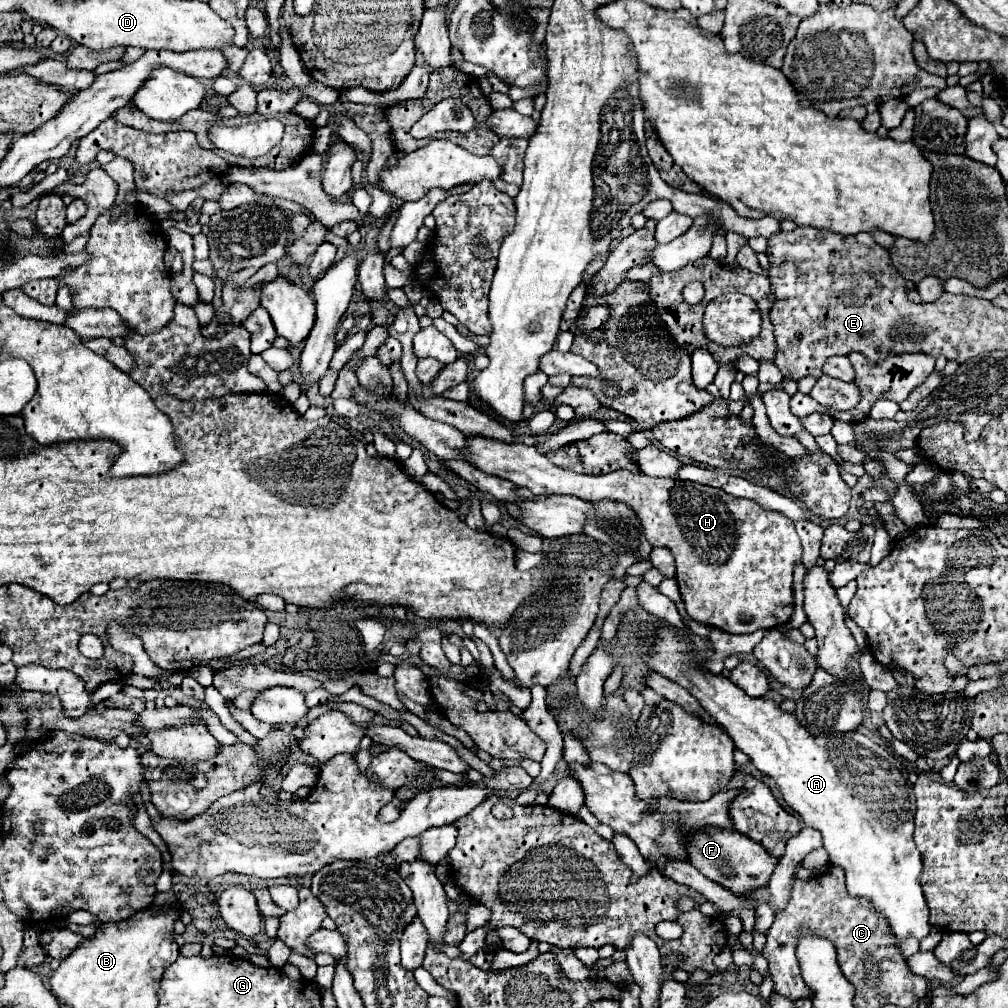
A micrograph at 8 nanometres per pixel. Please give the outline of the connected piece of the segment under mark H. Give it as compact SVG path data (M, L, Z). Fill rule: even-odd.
M482 436L468 438L470 460L482 472L492 476L500 476L510 480L516 486L528 488L536 496L576 496L586 502L600 500L616 500L628 504L644 524L644 536L652 546L670 548L676 558L676 582L680 586L680 596L686 606L686 612L692 620L702 622L706 626L720 628L730 634L752 634L760 628L776 628L790 620L794 612L792 600L792 570L796 564L802 564L802 546L798 534L794 530L794 522L784 514L768 512L760 508L752 500L740 500L720 492L716 488L708 488L704 484L672 480L672 478L652 478L644 474L634 474L628 470L616 470L606 476L586 476L576 474L572 470L564 470L554 466L544 454L540 454L534 446L526 444L502 444L498 440L488 440ZM742 616L750 616L750 620L742 620Z

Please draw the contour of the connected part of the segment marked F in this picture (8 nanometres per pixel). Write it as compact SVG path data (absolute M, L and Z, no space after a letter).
M704 828L688 840L688 860L696 866L706 878L722 884L734 894L748 894L756 888L768 884L778 860L770 856L758 842L746 838L738 830L720 830Z

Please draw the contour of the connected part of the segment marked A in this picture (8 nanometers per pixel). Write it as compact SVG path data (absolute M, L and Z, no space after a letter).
M664 628L656 632L656 642L644 648L646 652L644 662L650 664L654 672L686 688L700 702L700 706L710 716L714 716L716 722L720 722L720 726L734 740L736 748L748 754L748 758L760 772L776 780L788 806L794 808L806 824L820 830L824 838L824 848L830 858L828 862L832 866L840 866L846 872L846 888L850 896L868 900L872 908L888 920L890 930L896 936L900 938L912 936L918 940L928 936L932 926L928 922L928 906L924 900L924 892L918 884L922 872L922 860L912 840L916 798L912 784L908 780L904 758L898 756L892 750L892 746L880 744L878 740L872 740L862 732L844 732L844 734L832 732L824 736L808 734L796 722L796 716L782 712L774 700L752 698L740 686L732 684L728 678L702 670L698 664L692 662L690 656L692 650L694 648L690 642L678 640L678 636L672 630Z

